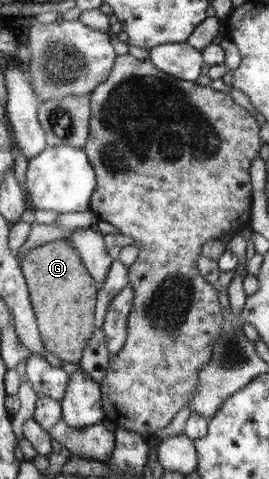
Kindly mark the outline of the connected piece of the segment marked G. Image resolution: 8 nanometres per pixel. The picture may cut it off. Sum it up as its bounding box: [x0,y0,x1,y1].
[18,239,98,364]

